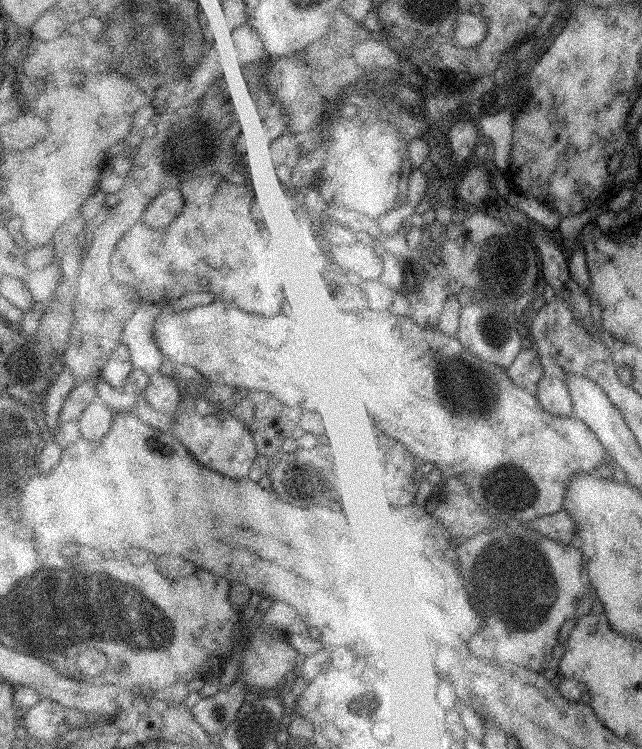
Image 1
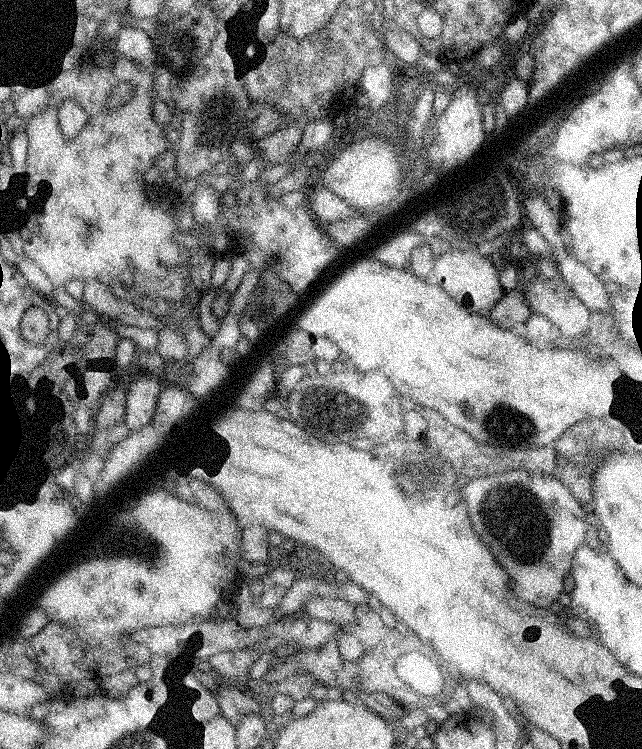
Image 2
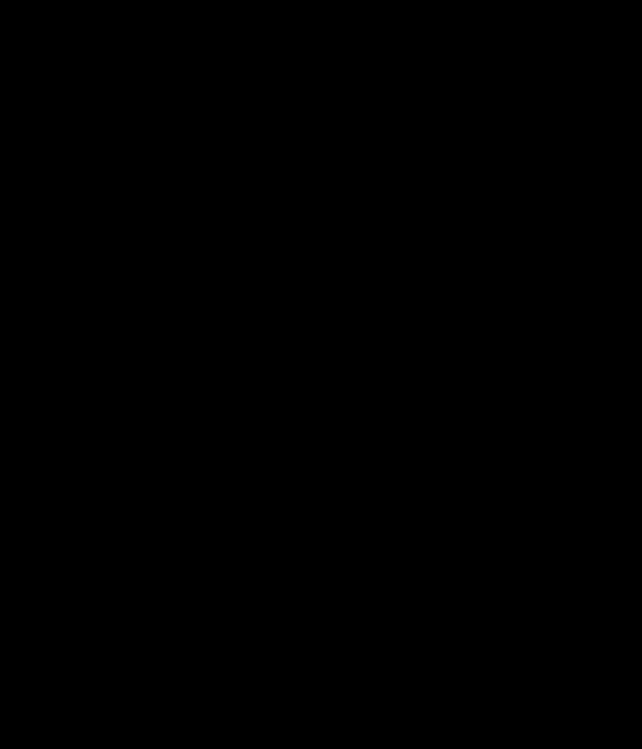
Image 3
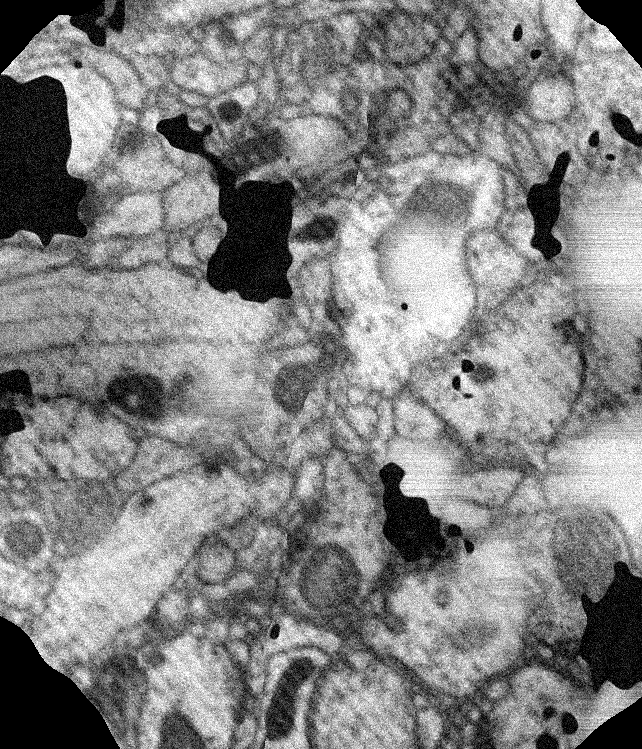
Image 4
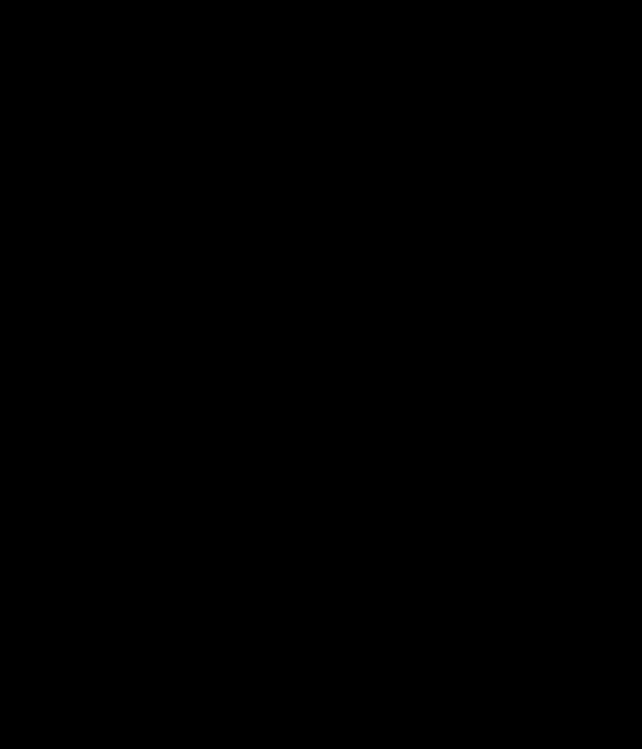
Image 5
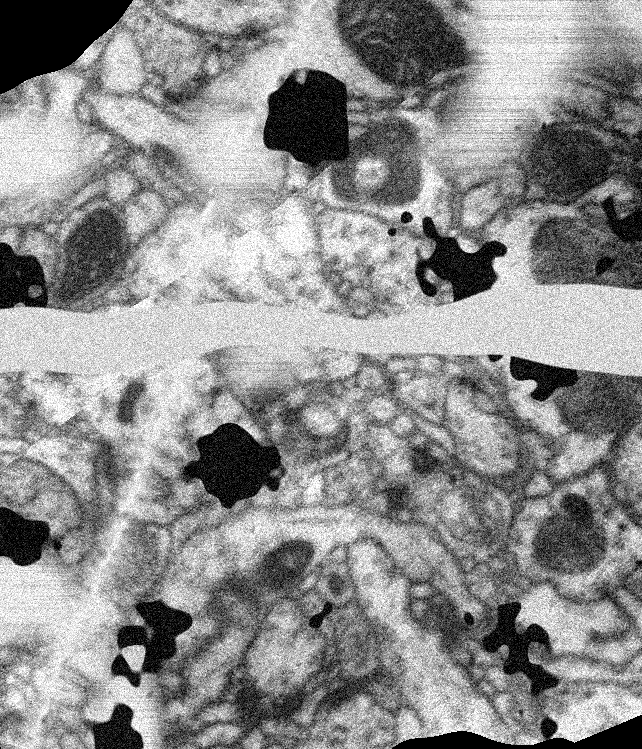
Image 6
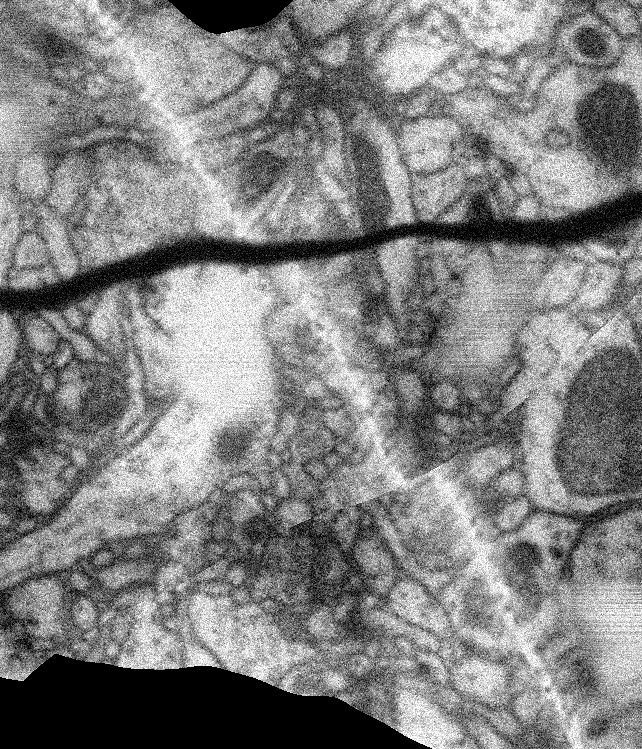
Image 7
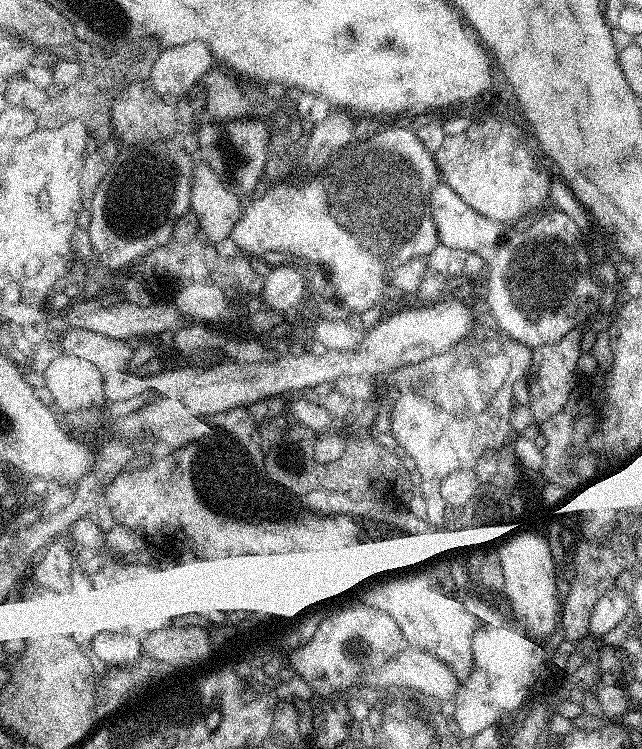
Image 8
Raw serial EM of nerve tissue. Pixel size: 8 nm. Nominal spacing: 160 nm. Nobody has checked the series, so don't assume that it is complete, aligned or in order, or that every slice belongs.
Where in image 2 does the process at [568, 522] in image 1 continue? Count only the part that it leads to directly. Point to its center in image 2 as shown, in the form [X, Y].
[472, 459]

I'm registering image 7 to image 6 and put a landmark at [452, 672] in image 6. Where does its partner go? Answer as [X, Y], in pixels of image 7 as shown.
[340, 654]

